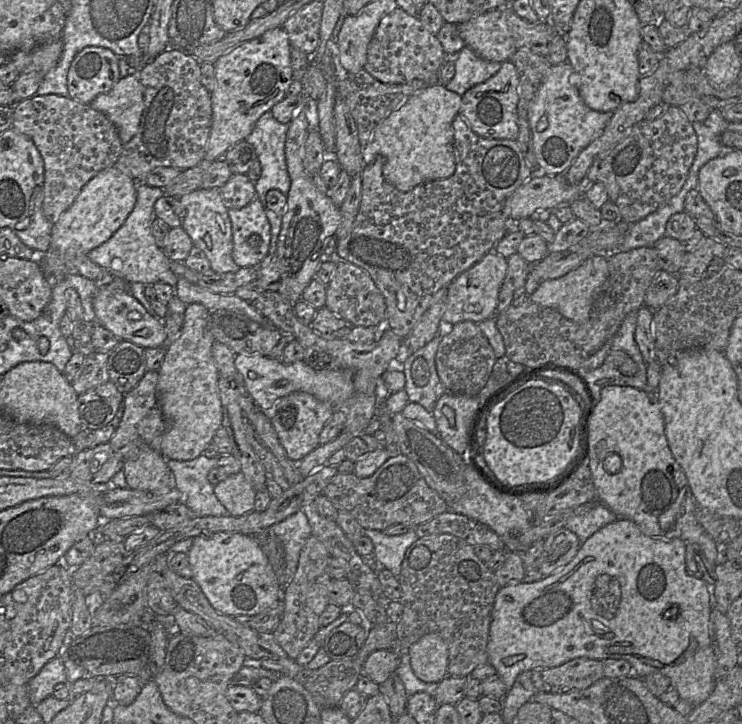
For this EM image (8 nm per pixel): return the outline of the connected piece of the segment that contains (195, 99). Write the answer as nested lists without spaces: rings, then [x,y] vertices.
[[[166,50],[139,71],[143,86],[144,106],[137,133],[122,146],[114,165],[133,180],[141,179],[156,167],[172,167],[181,172],[198,165],[206,153],[206,145],[212,126],[211,93],[201,83],[200,63],[180,50]]]

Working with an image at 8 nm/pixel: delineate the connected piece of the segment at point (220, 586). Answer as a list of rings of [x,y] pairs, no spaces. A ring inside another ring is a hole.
[[[217,532],[211,536],[198,536],[193,538],[187,555],[192,579],[221,614],[230,617],[257,615],[283,599],[284,588],[252,535]]]

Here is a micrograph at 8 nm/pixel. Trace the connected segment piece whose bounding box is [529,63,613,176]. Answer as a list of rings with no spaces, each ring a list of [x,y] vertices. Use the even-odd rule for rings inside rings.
[[[569,63],[553,65],[529,108],[534,155],[549,176],[563,176],[578,154],[603,132],[613,114],[592,110],[583,102],[570,83],[573,72]]]

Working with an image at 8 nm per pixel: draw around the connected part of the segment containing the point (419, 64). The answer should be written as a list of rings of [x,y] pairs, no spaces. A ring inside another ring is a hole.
[[[398,6],[378,24],[368,45],[364,69],[382,83],[405,84],[429,74],[437,74],[446,58],[436,35],[425,28],[418,16],[411,16]]]

